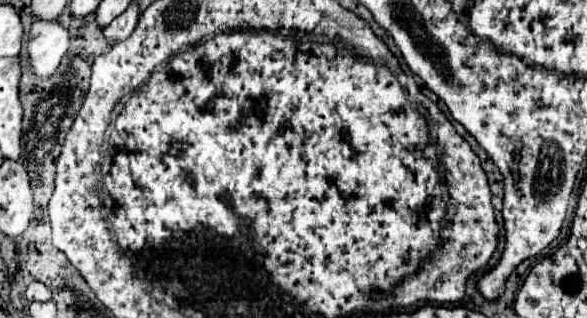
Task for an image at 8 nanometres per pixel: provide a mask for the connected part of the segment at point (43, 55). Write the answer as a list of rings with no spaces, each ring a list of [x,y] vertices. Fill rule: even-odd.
[[[34,21],[28,33],[28,59],[38,79],[48,79],[60,65],[70,35],[56,21]]]

